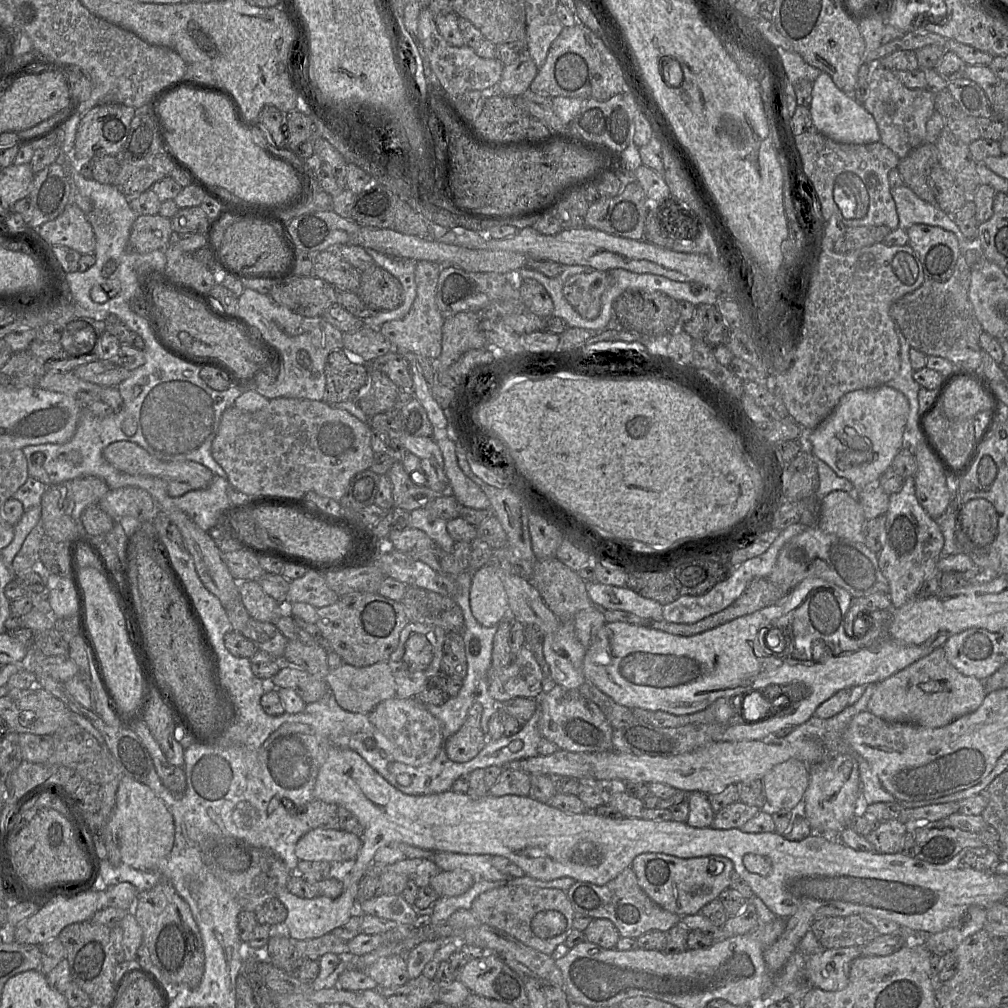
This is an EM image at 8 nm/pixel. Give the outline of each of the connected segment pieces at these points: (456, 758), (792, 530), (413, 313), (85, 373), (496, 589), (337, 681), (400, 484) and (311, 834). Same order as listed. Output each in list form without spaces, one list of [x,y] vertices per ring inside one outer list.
[[[474,703],[461,728],[445,740],[447,757],[456,763],[465,763],[475,758],[484,748],[488,736],[481,729],[482,707]]]
[[[797,523],[780,531],[779,536],[772,543],[769,549],[760,556],[749,559],[733,569],[732,575],[725,581],[717,584],[708,593],[700,596],[680,595],[674,602],[663,606],[663,619],[668,622],[678,624],[694,624],[705,617],[718,613],[731,605],[746,590],[754,579],[767,578],[778,558],[782,547],[794,536],[803,532],[806,528],[804,525]]]
[[[417,261],[415,266],[416,298],[408,314],[400,320],[385,322],[380,332],[398,353],[414,353],[435,360],[441,354],[442,326],[445,318],[436,304],[436,289],[442,266],[429,261]]]
[[[103,360],[86,363],[70,372],[74,372],[78,378],[84,381],[102,387],[117,387],[131,375],[131,371],[118,362],[105,362]]]
[[[489,563],[472,573],[470,608],[485,627],[497,627],[509,614],[508,598],[502,580]]]
[[[378,662],[365,667],[354,667],[343,663],[330,669],[326,682],[338,705],[351,713],[370,713],[379,703],[396,696],[396,683],[387,662]]]
[[[396,461],[391,466],[387,475],[392,483],[394,507],[411,512],[428,506],[430,502],[441,495],[427,485],[415,484],[400,461]]]
[[[314,828],[299,839],[295,853],[299,860],[326,861],[337,866],[337,870],[339,865],[350,865],[361,846],[361,838],[353,833]]]

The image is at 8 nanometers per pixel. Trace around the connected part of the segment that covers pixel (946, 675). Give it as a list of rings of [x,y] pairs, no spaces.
[[[943,646],[876,684],[867,710],[887,722],[940,728],[977,710],[986,696],[983,681],[961,674],[946,658]]]

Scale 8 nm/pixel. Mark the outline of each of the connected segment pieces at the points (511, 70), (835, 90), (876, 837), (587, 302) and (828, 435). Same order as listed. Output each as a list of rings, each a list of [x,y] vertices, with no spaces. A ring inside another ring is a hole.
[[[523,52],[514,62],[504,65],[496,91],[504,96],[521,96],[529,90],[537,72],[528,52]]]
[[[822,72],[813,82],[812,101],[809,106],[813,124],[818,133],[843,144],[870,144],[880,141],[877,123],[863,104],[858,103],[852,94],[841,91],[832,78]]]
[[[899,820],[880,822],[875,829],[865,836],[877,853],[901,853],[906,833],[913,825],[906,825]]]
[[[594,270],[575,274],[563,286],[563,295],[584,319],[593,320],[601,312],[601,296],[608,286],[608,272]]]
[[[887,385],[848,392],[828,417],[808,432],[808,447],[839,477],[852,483],[856,497],[867,486],[877,484],[898,452],[906,446],[909,411],[907,397]]]

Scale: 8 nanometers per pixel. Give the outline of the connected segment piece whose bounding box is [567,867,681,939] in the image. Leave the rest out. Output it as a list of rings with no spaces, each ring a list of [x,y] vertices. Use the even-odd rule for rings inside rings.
[[[632,867],[626,868],[616,878],[602,886],[576,881],[567,891],[567,896],[575,912],[586,914],[593,919],[609,919],[624,938],[637,939],[651,930],[667,933],[680,923],[681,919],[677,914],[657,905],[646,895],[639,886]]]

